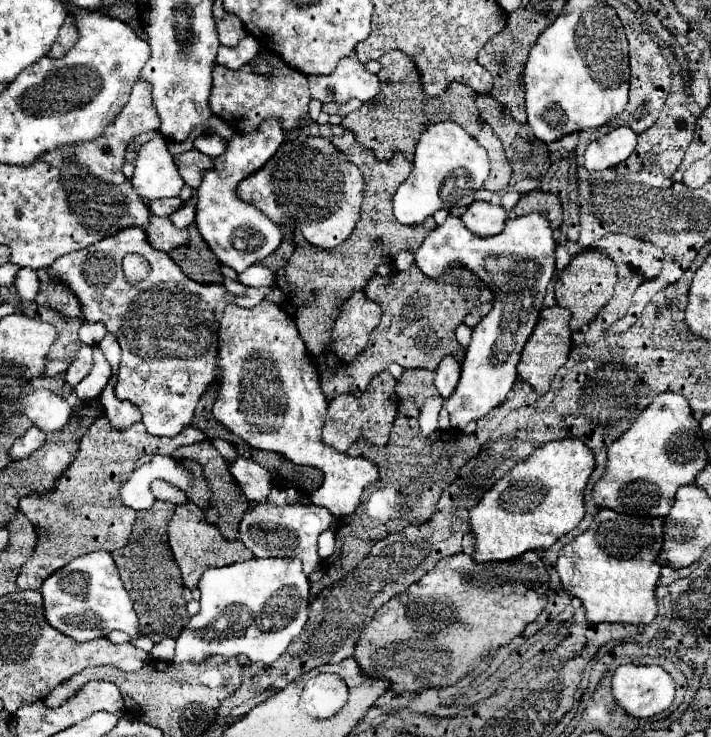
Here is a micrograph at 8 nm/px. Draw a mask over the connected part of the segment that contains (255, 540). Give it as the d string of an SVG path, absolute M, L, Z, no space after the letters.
M268 501L258 503L256 507L248 509L240 521L240 541L252 549L256 557L296 557L304 563L304 573L310 575L312 569L318 567L318 537L322 531L330 529L336 517L316 505L272 505Z

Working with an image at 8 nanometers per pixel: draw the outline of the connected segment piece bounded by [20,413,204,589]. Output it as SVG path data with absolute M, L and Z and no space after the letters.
M102 413L80 441L76 461L54 483L50 493L30 493L20 499L20 511L28 513L36 527L36 589L60 567L72 559L92 551L114 551L126 545L132 531L136 511L126 507L120 499L120 489L134 471L134 463L142 455L172 455L180 445L192 445L202 441L204 433L186 427L176 437L150 435L142 423L134 423L128 429L114 429Z

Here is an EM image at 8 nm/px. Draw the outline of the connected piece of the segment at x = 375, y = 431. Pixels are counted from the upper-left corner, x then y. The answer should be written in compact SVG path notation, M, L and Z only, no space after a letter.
M386 370L370 381L370 385L360 397L355 397L351 393L334 397L328 405L326 423L322 429L322 441L342 453L356 441L370 441L376 445L386 445L394 417L398 413L396 399L394 399L394 385L396 385L396 379Z

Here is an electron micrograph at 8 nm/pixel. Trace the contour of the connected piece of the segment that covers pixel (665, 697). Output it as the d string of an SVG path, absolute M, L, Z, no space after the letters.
M620 665L612 675L612 697L632 717L654 717L672 705L674 681L658 665Z

